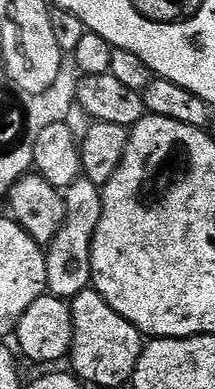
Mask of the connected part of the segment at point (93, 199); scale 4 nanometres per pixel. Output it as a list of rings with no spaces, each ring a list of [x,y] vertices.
[[[80,178],[71,183],[65,190],[65,220],[51,244],[46,245],[47,254],[47,292],[53,296],[60,296],[62,300],[71,301],[77,294],[92,287],[91,283],[91,243],[93,234],[97,230],[97,222],[101,222],[103,213],[103,193],[100,185]]]

